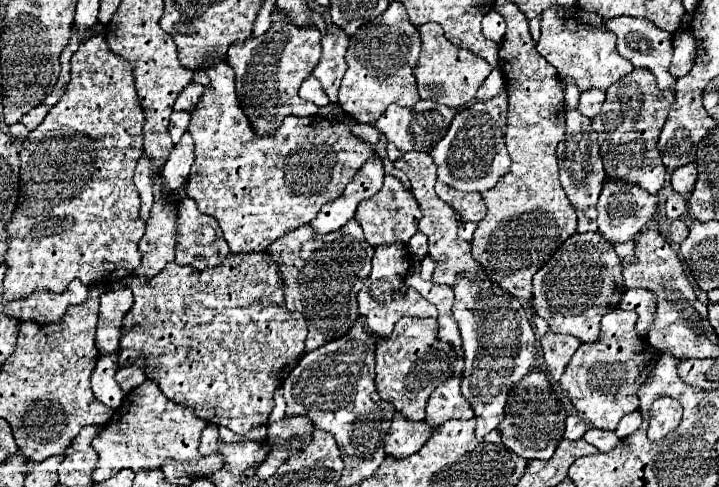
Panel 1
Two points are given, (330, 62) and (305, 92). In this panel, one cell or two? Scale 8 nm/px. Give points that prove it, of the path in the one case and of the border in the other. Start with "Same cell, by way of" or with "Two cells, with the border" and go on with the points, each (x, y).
Two cells, with the border (312, 75), (315, 76), (318, 79), (318, 82), (322, 85), (324, 92), (328, 95), (329, 103)

